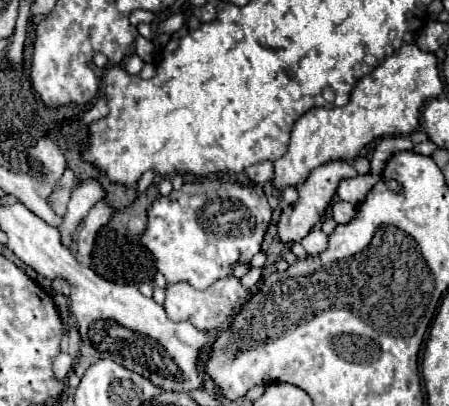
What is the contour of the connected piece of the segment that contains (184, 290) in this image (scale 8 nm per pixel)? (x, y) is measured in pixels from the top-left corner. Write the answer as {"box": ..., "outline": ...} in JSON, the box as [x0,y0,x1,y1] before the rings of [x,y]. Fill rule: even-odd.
{"box":[165,277,249,329],"outline":[[[225,277],[207,287],[205,291],[193,289],[189,283],[175,283],[167,285],[167,299],[165,299],[165,311],[169,319],[173,321],[189,321],[197,329],[223,329],[233,315],[233,309],[237,309],[243,301],[249,299],[249,291],[241,285],[239,279],[235,277]]]}

